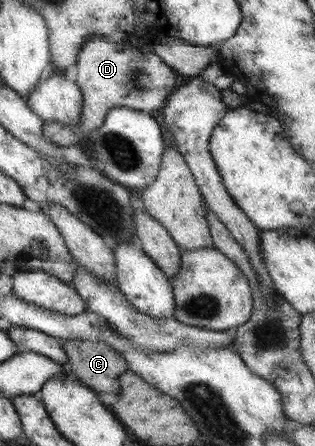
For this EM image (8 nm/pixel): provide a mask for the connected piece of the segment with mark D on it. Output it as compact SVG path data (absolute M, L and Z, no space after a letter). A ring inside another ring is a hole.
M95 37L87 41L79 51L78 78L76 84L82 94L82 121L79 127L71 129L59 123L44 125L43 131L47 139L58 143L60 147L78 145L82 139L103 126L108 113L114 108L129 107L136 111L152 111L164 105L168 95L176 87L176 75L168 67L168 63L160 59L155 51L140 50L128 46L125 42L112 43L103 37Z

